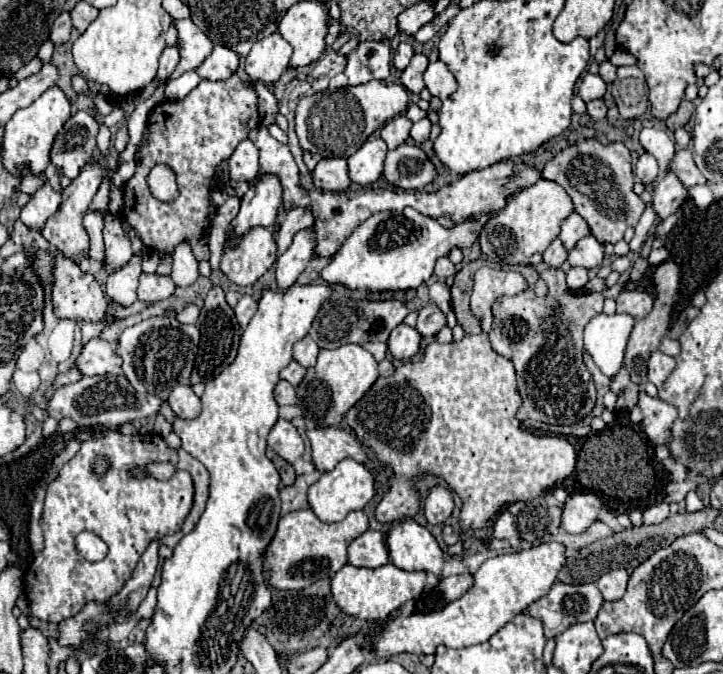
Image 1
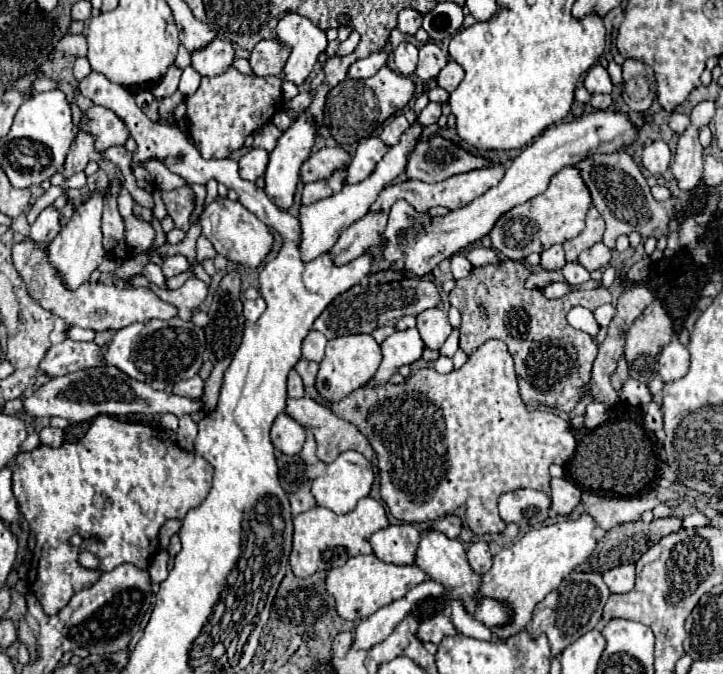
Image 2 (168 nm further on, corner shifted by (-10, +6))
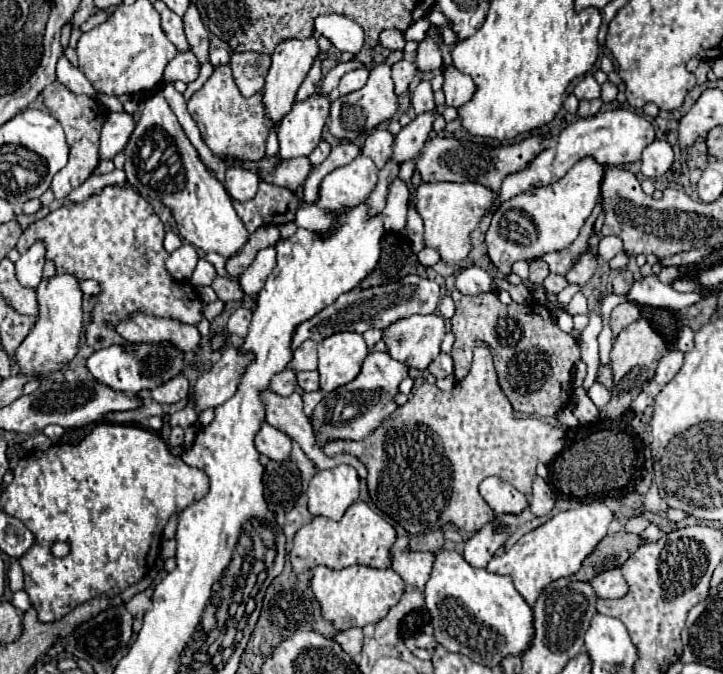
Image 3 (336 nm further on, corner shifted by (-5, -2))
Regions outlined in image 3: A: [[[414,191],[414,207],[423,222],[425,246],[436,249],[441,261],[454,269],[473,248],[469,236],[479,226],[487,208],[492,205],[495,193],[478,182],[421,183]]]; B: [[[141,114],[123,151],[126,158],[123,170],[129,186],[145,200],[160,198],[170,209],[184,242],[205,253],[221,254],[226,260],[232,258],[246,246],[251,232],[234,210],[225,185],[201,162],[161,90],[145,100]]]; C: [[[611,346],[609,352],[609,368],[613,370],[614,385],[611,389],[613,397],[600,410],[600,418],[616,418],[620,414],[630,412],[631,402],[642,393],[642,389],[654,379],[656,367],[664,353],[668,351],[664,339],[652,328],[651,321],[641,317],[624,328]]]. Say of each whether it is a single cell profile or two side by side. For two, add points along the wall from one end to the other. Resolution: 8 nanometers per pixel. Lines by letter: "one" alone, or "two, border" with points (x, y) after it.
A: one
B: one
C: one

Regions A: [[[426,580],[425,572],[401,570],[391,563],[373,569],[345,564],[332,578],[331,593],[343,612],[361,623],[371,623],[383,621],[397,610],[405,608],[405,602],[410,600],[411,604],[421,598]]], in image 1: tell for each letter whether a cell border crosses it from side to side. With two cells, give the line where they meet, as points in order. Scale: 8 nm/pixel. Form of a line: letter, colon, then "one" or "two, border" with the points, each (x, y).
A: one

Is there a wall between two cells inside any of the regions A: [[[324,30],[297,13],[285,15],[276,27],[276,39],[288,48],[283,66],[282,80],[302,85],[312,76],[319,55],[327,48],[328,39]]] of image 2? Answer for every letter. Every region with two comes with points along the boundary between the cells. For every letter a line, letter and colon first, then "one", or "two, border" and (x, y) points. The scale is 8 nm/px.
A: one

